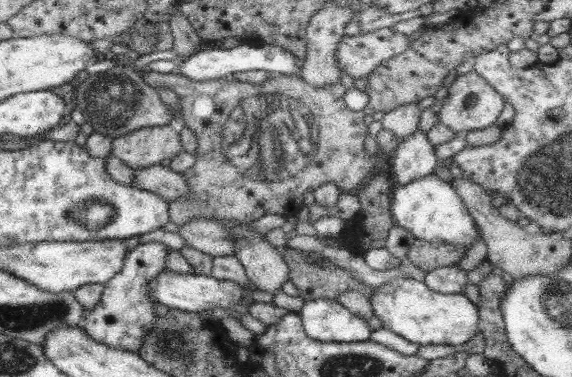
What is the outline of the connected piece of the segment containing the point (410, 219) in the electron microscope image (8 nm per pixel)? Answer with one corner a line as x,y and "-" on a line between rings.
434,174
414,179
406,184
395,186
391,194
391,214
397,225
408,230
414,239
428,243
462,245
467,249
476,243
479,232
475,221
464,202
458,197
452,185

